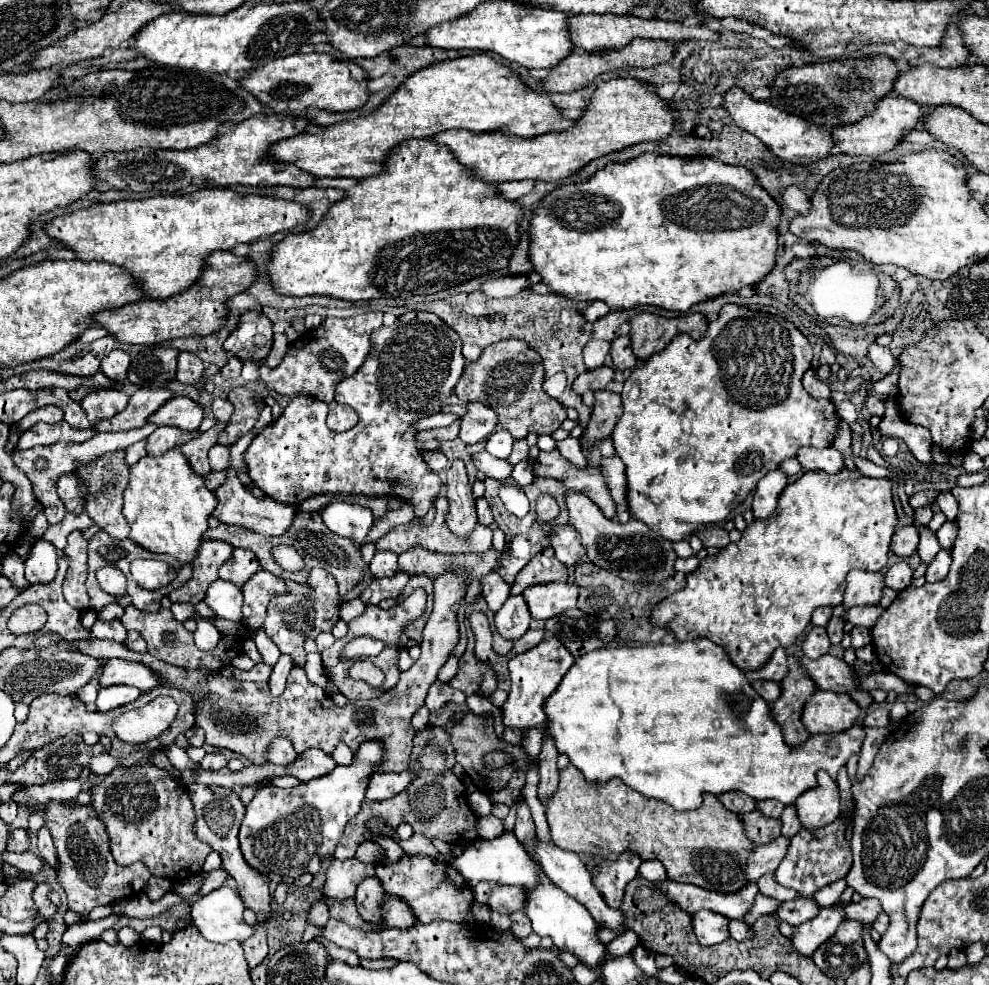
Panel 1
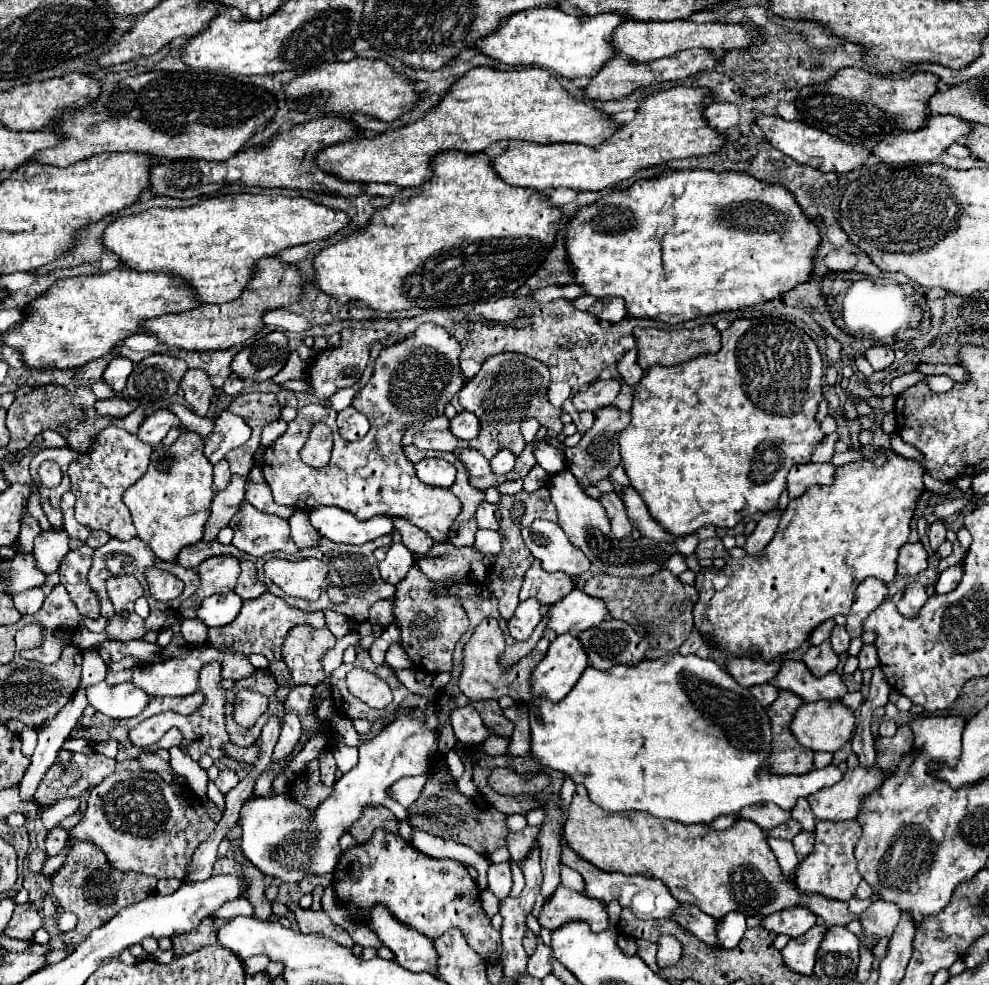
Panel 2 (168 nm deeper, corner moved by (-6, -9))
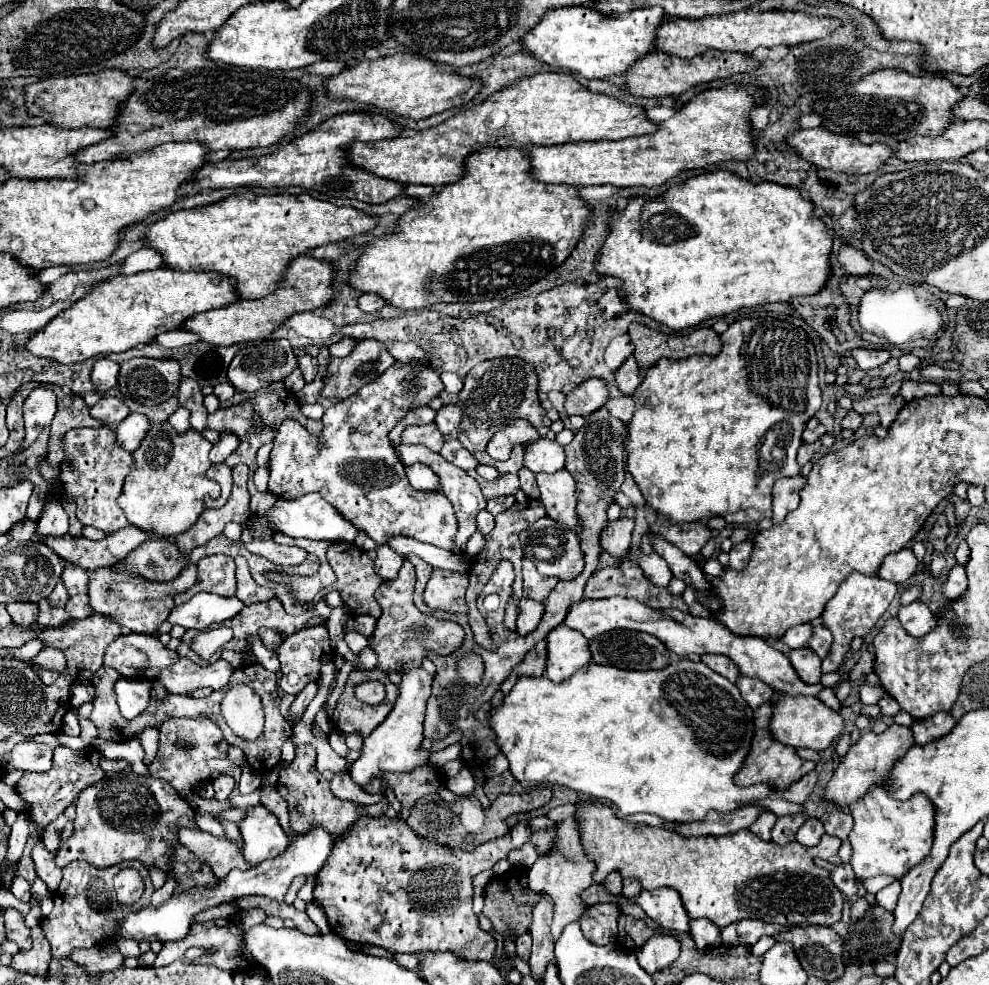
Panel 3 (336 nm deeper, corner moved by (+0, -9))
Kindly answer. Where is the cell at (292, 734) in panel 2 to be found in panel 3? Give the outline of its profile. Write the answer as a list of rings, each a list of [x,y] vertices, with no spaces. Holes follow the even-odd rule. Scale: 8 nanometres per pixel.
[[[309,682],[293,700],[293,704],[289,706],[289,716],[291,718],[301,718],[301,714],[305,712],[305,708],[309,706],[309,702],[313,700],[313,696],[317,694],[317,682]]]

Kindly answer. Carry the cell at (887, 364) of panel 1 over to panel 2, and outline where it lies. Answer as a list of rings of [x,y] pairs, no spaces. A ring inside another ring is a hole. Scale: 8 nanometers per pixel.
[[[877,346],[877,348],[869,348],[865,352],[865,358],[873,366],[873,370],[885,370],[893,364],[895,352],[889,346]]]

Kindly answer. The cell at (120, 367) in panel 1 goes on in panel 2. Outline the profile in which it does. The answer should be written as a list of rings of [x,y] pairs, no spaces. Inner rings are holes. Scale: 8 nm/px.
[[[113,358],[109,362],[109,366],[105,368],[103,372],[103,380],[115,390],[115,392],[121,392],[125,388],[125,382],[127,382],[127,376],[131,374],[131,368],[133,368],[133,362],[129,358]]]

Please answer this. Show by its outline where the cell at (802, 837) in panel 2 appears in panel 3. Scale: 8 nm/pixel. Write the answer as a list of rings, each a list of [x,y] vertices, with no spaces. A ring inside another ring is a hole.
[[[807,818],[805,824],[799,828],[799,832],[795,834],[795,840],[801,842],[803,846],[817,846],[823,834],[825,834],[823,824],[817,818]]]

